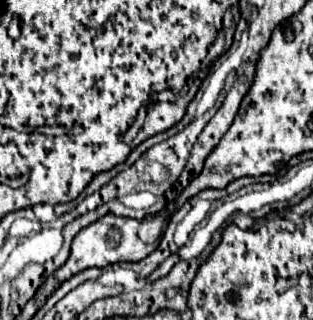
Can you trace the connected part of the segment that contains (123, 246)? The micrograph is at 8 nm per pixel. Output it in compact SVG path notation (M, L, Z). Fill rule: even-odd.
M104 214L100 220L96 220L94 224L82 228L76 238L72 240L70 246L70 256L66 260L66 264L62 268L58 268L48 280L46 284L42 284L40 290L54 290L58 288L64 280L68 280L70 276L82 272L84 268L102 268L106 264L116 264L116 262L138 262L142 258L146 258L150 254L150 246L144 244L138 238L138 220L134 218L120 218L114 214Z

